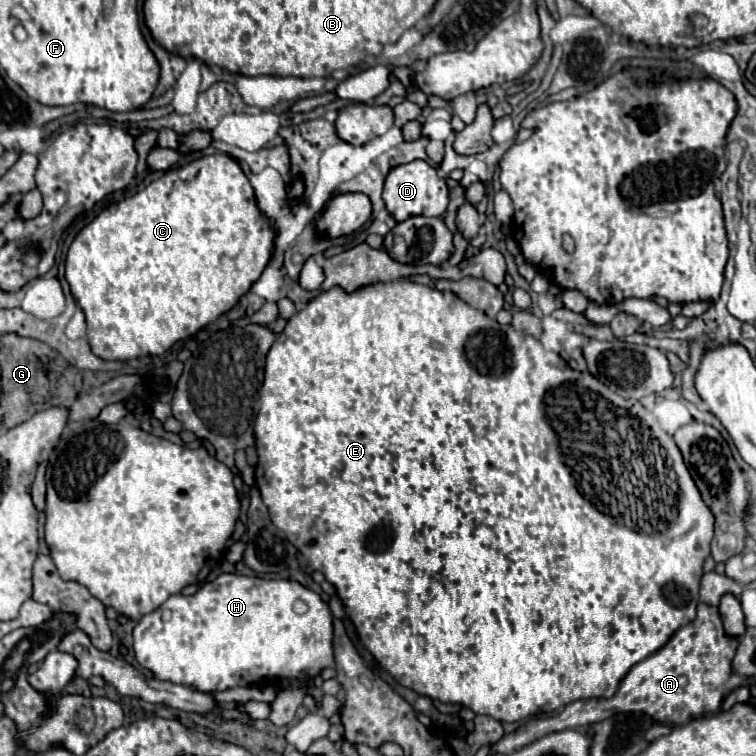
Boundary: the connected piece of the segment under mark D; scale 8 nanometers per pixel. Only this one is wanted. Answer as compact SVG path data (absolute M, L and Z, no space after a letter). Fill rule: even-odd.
M413 160L409 164L391 168L389 176L385 178L383 200L389 214L397 222L407 220L409 216L443 216L449 204L449 190L445 178L439 178L433 166L429 166L425 160Z

